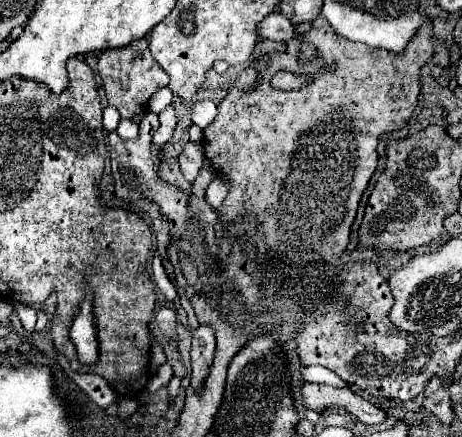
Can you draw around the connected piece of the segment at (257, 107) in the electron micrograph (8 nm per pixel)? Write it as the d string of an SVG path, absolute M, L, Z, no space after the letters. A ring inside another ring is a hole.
M324 17L314 19L312 25L312 31L302 39L318 47L318 59L300 65L298 43L302 39L292 39L288 41L286 53L266 55L264 79L258 87L254 87L256 65L248 65L238 77L234 77L228 95L222 103L218 103L218 115L203 130L202 139L204 153L216 173L230 179L230 189L220 205L220 215L224 219L232 219L242 213L256 215L268 247L274 249L276 255L286 257L286 263L334 261L348 247L350 227L356 217L360 197L376 171L378 137L402 129L412 117L420 95L420 71L434 57L430 23L418 31L402 55L338 37ZM278 71L308 75L312 81L294 91L278 91L270 85L270 77Z

